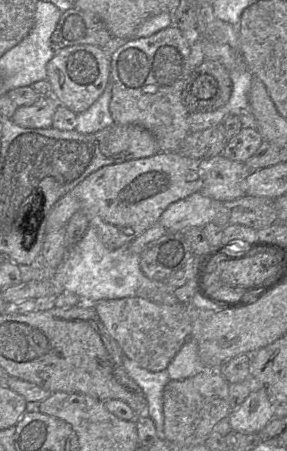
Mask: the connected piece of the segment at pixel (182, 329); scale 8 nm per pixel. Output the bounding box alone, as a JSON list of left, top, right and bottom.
[93,297,190,372]

